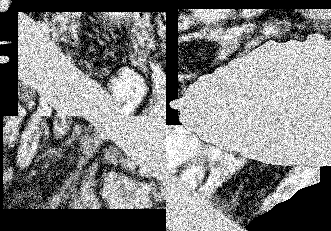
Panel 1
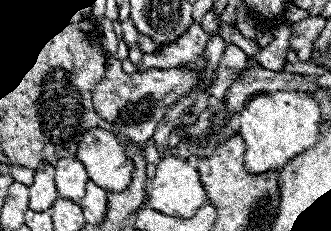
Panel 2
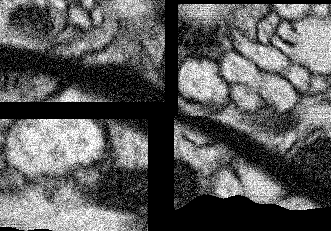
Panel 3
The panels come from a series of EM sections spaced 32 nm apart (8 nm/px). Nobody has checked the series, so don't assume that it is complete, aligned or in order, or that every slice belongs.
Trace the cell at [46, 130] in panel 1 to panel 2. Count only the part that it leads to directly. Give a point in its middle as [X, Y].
[68, 217]

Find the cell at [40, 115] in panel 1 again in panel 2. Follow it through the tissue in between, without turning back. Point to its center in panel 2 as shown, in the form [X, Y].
[43, 196]

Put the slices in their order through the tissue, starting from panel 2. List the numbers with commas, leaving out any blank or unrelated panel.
2, 3, 1

